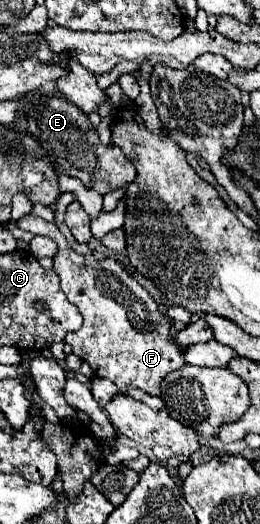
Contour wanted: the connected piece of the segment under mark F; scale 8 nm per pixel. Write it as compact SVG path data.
M29 213L17 221L17 227L31 231L33 235L47 235L59 245L59 253L53 257L53 269L61 277L63 293L83 315L83 327L65 337L65 343L73 347L73 353L89 363L95 375L111 379L119 391L133 385L149 395L159 395L159 381L185 363L181 349L169 339L171 323L159 311L153 297L131 279L115 259L95 261L93 257L77 255L55 223Z

